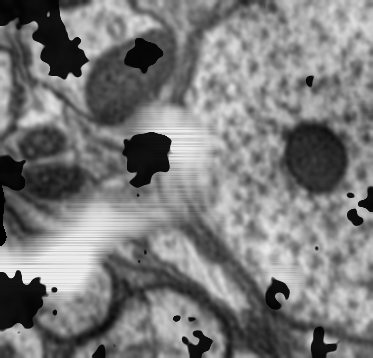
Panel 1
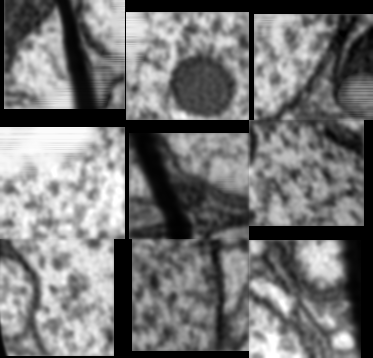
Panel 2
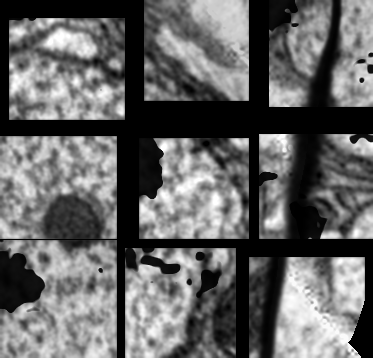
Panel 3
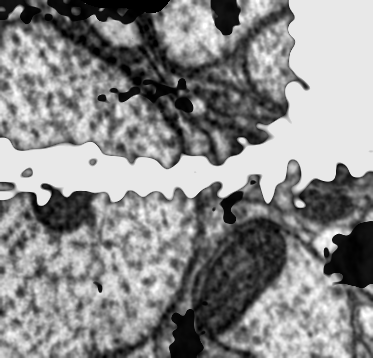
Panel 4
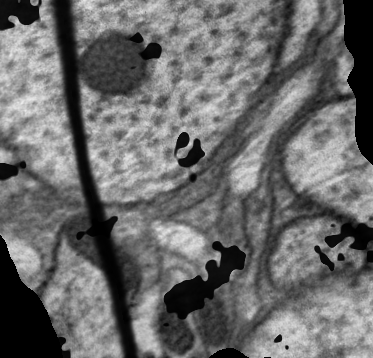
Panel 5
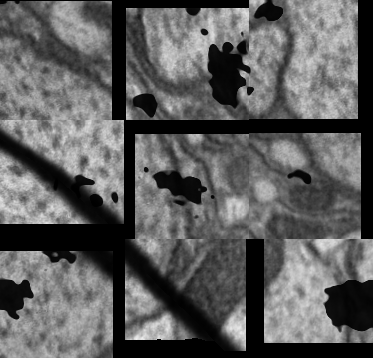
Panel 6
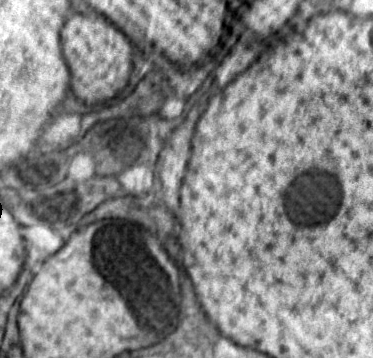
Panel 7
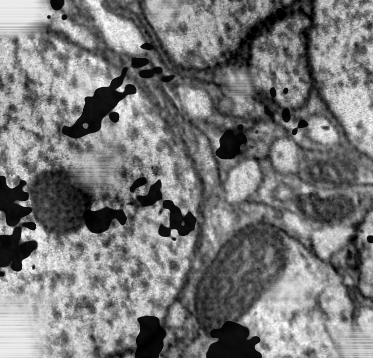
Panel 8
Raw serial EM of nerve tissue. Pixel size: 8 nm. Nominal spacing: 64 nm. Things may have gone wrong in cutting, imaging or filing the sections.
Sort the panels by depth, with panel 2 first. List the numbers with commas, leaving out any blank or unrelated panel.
2, 7, 6, 4, 8, 5, 3, 1

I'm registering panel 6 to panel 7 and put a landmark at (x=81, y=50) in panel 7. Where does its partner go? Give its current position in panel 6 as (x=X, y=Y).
(x=267, y=59)

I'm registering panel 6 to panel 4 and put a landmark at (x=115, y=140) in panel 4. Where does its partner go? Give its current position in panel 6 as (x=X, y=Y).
(x=99, y=141)

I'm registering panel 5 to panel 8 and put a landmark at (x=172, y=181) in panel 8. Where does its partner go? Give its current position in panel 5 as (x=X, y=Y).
(x=163, y=169)

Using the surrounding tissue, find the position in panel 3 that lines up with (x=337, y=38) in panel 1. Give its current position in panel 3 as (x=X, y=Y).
(x=61, y=335)

